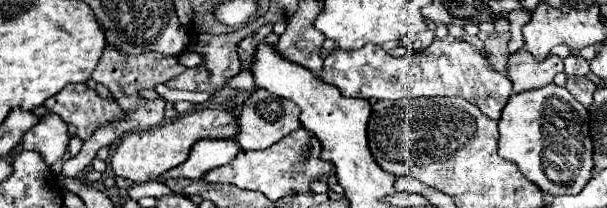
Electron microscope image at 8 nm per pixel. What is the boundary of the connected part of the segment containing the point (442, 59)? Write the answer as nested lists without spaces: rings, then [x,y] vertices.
[[[447,36],[445,40],[433,40],[431,46],[427,46],[421,52],[411,52],[403,57],[391,57],[384,49],[375,44],[367,44],[359,50],[333,50],[323,62],[323,74],[319,74],[327,84],[333,84],[341,90],[347,98],[377,98],[377,100],[398,101],[403,98],[417,98],[417,96],[461,96],[475,104],[483,114],[487,114],[493,120],[501,118],[501,110],[507,104],[509,96],[513,94],[511,82],[505,74],[495,72],[487,58],[473,50],[473,46],[465,40],[457,40],[453,36]]]

